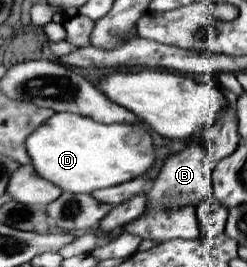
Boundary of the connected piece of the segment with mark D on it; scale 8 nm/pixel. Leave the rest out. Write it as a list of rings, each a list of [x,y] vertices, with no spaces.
[[[69,112],[53,114],[43,122],[43,126],[27,136],[25,148],[35,172],[63,192],[93,192],[97,188],[117,186],[147,172],[155,160],[151,136],[139,124],[99,124]]]

